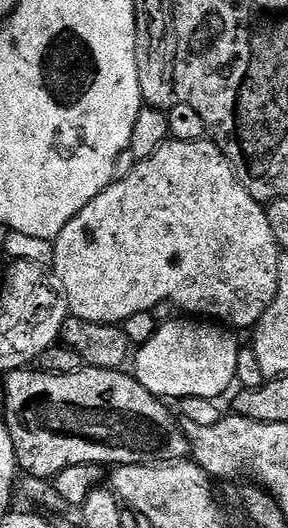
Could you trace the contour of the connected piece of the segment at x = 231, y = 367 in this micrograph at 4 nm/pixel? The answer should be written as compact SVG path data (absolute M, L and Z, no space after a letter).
M175 318L163 321L156 334L135 351L133 375L149 393L161 400L184 397L218 400L236 382L240 344L232 336L225 327L204 320Z

